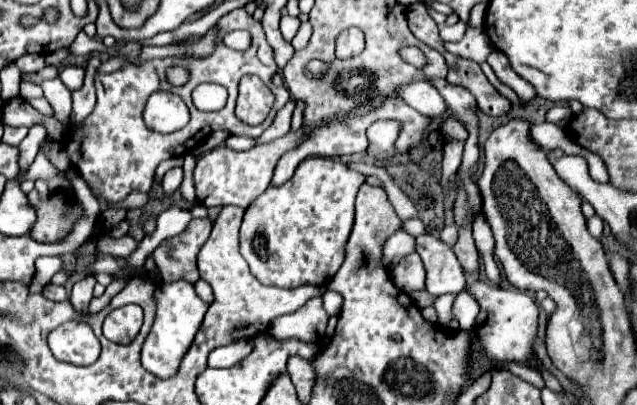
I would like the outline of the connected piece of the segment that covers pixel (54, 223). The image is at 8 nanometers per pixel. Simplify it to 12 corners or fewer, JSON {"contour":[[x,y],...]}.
{"contour":[[37,190],[27,198],[37,212],[29,236],[55,242],[79,218],[79,204],[63,216],[75,200],[65,192],[39,200]]}

